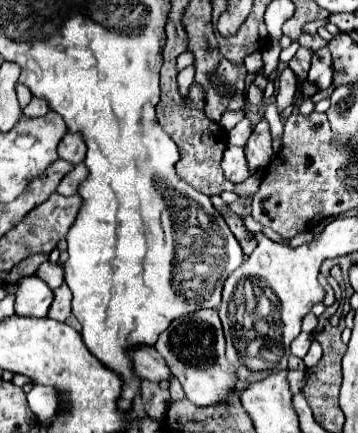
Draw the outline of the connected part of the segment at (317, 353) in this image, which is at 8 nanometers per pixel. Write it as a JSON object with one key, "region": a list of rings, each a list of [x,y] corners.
{"region":[[[313,342],[313,344],[311,344],[311,348],[309,348],[309,352],[307,352],[307,354],[305,354],[305,358],[303,358],[305,366],[307,366],[307,368],[315,366],[315,364],[321,360],[321,354],[323,354],[323,350],[319,348],[319,342]]]}

